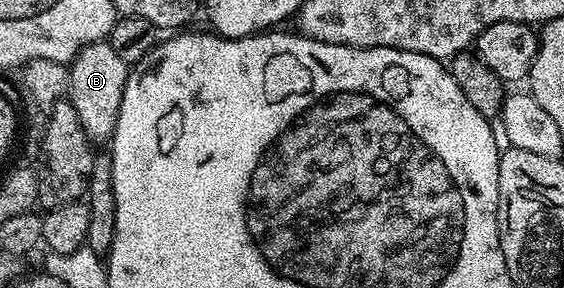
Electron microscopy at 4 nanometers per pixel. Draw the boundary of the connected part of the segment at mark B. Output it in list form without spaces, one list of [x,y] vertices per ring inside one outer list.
[[[110,40],[98,41],[85,46],[70,62],[69,100],[85,127],[85,135],[93,143],[110,142],[117,127],[117,115],[121,111],[121,99],[125,95],[129,67],[117,51],[113,51]]]

